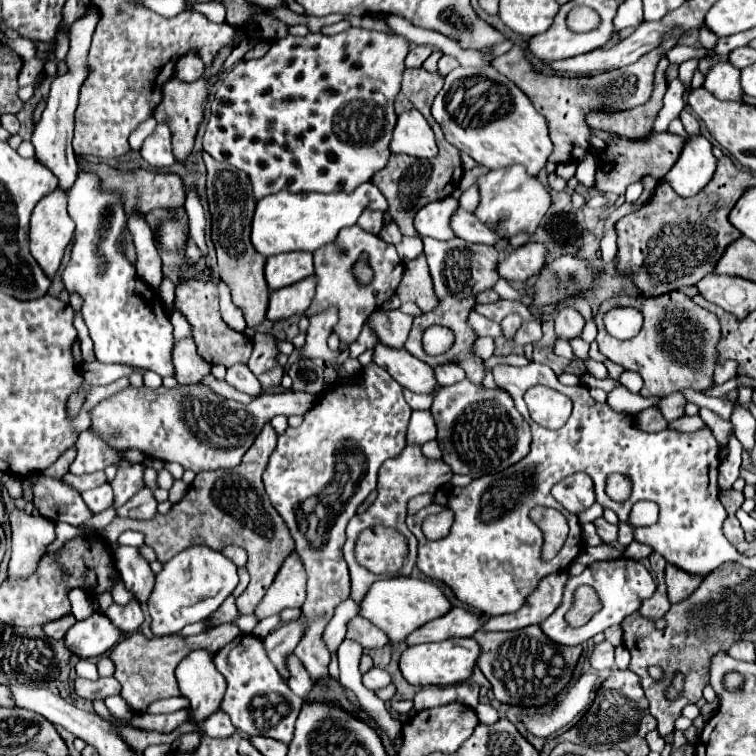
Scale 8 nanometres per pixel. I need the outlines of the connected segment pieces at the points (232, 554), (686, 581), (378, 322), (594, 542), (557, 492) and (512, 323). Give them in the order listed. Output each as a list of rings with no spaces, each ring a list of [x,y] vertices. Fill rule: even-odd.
[[[229,545],[229,547],[225,547],[221,553],[223,553],[227,559],[231,559],[237,567],[243,567],[243,565],[247,563],[247,553],[245,553],[241,547]]]
[[[667,565],[667,569],[665,569],[665,581],[667,581],[669,601],[671,603],[683,601],[689,593],[693,593],[693,589],[697,589],[697,585],[701,583],[701,579],[703,577],[685,573],[683,569],[677,569],[675,565]]]
[[[377,309],[375,313],[369,315],[367,323],[383,345],[393,347],[393,349],[401,349],[407,341],[409,331],[411,331],[413,317],[399,311],[399,309],[391,309],[391,311]]]
[[[592,522],[582,524],[582,539],[587,546],[597,546],[602,544]]]
[[[575,473],[565,477],[559,485],[553,487],[553,497],[573,515],[583,513],[595,503],[593,481],[585,473]]]
[[[509,315],[509,317],[505,317],[503,321],[501,321],[501,329],[503,329],[503,337],[505,337],[505,341],[511,341],[513,337],[515,337],[515,333],[517,333],[517,329],[521,327],[521,317],[519,315]]]

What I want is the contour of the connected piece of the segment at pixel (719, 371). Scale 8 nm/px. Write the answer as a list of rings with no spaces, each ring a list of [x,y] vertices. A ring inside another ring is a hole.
[[[725,361],[723,365],[719,365],[715,369],[715,383],[717,385],[723,385],[725,381],[729,381],[735,375],[737,375],[737,363],[735,361]]]

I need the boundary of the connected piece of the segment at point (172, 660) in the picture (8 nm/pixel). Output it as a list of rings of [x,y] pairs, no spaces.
[[[223,624],[215,629],[209,629],[199,635],[191,637],[177,637],[177,635],[165,635],[165,637],[153,637],[147,639],[143,633],[135,633],[127,639],[121,639],[113,651],[111,661],[115,663],[113,677],[121,683],[121,697],[127,701],[127,705],[133,709],[133,713],[145,713],[147,707],[163,697],[177,697],[177,679],[175,679],[175,667],[185,657],[185,653],[191,653],[193,649],[207,649],[209,653],[217,653],[223,649],[229,641],[233,641],[241,631],[236,625]]]

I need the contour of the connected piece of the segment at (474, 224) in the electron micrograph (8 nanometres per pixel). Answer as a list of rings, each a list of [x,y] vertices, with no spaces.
[[[457,207],[457,211],[451,217],[451,229],[457,237],[471,241],[471,243],[487,243],[487,245],[495,245],[499,241],[499,237],[489,231],[473,213]]]

